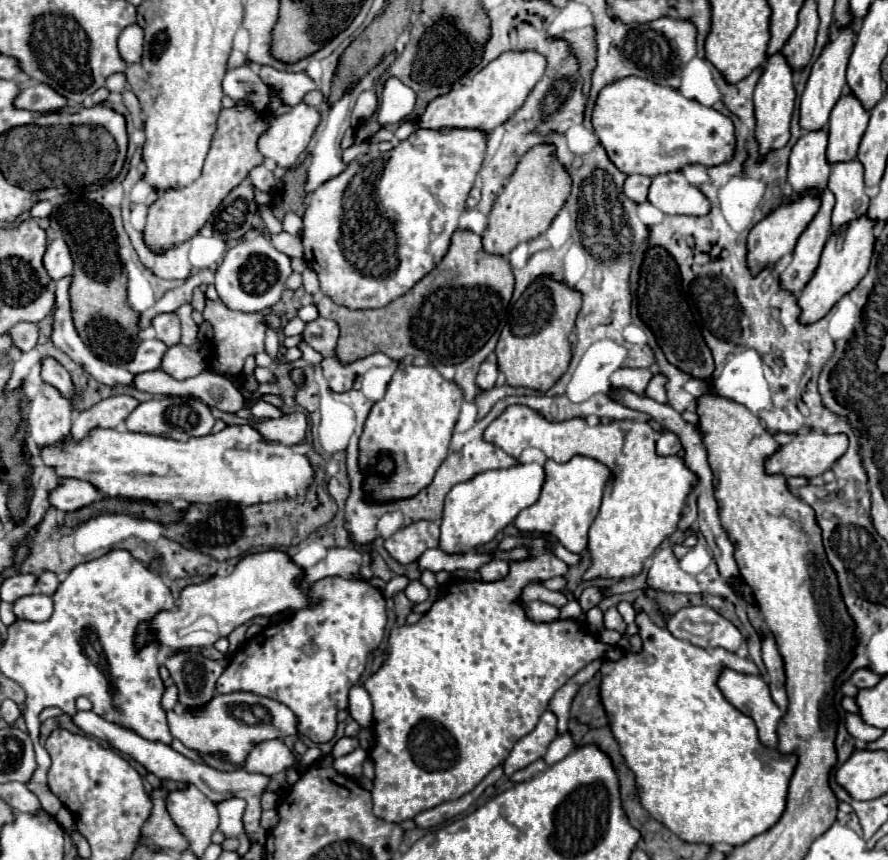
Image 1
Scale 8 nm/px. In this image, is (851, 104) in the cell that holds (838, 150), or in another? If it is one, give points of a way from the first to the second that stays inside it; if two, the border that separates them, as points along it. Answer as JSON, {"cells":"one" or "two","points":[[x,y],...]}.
{"cells":"one","points":[[842,112]]}

